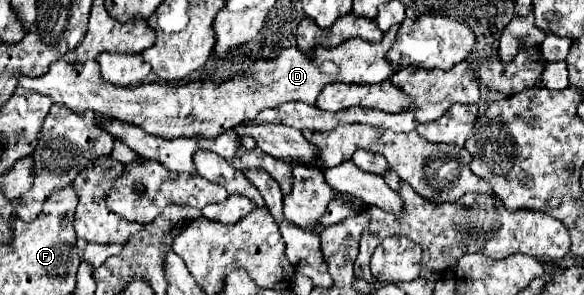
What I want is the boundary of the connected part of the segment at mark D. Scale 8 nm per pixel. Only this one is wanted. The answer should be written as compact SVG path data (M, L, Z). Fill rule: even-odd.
M393 25L379 43L363 41L359 37L343 41L335 47L315 47L311 55L303 53L299 47L283 49L275 59L259 59L245 73L233 75L229 81L189 81L189 83L149 83L137 87L115 87L101 79L99 63L87 61L83 65L71 65L63 59L54 61L49 71L39 79L21 77L21 87L33 89L47 95L53 103L65 105L75 113L95 111L95 115L107 119L119 119L133 123L147 131L149 135L175 139L175 137L215 137L235 125L249 123L257 117L261 109L279 107L289 101L301 101L310 105L321 93L327 83L342 81L351 84L376 84L389 79L395 69L387 61L387 51L391 49L397 25Z

